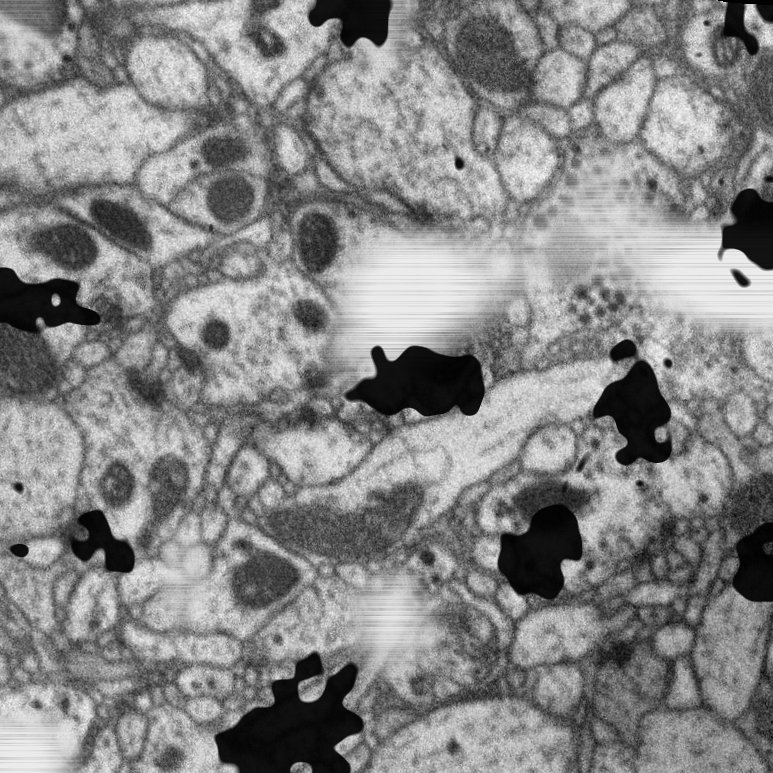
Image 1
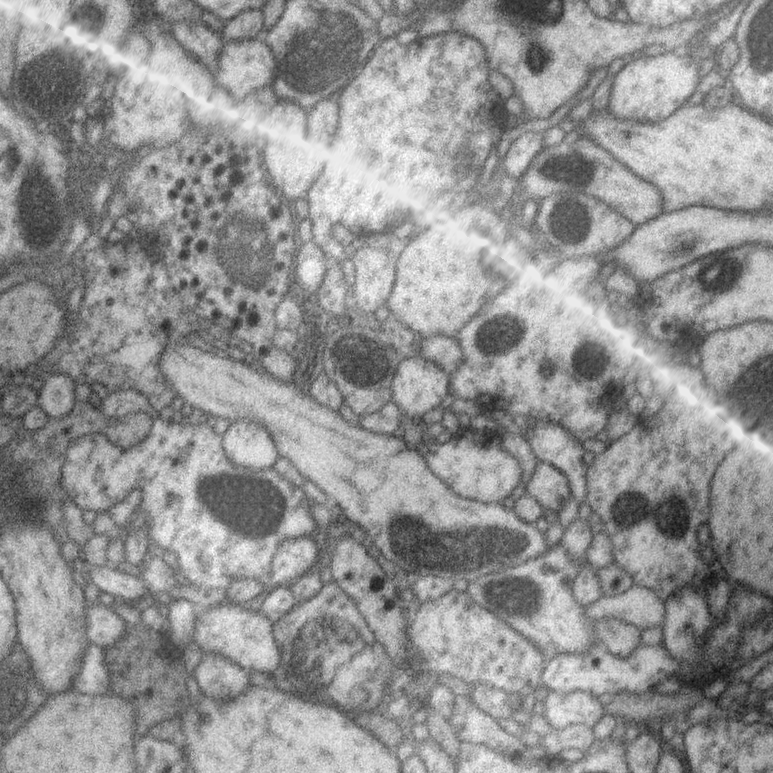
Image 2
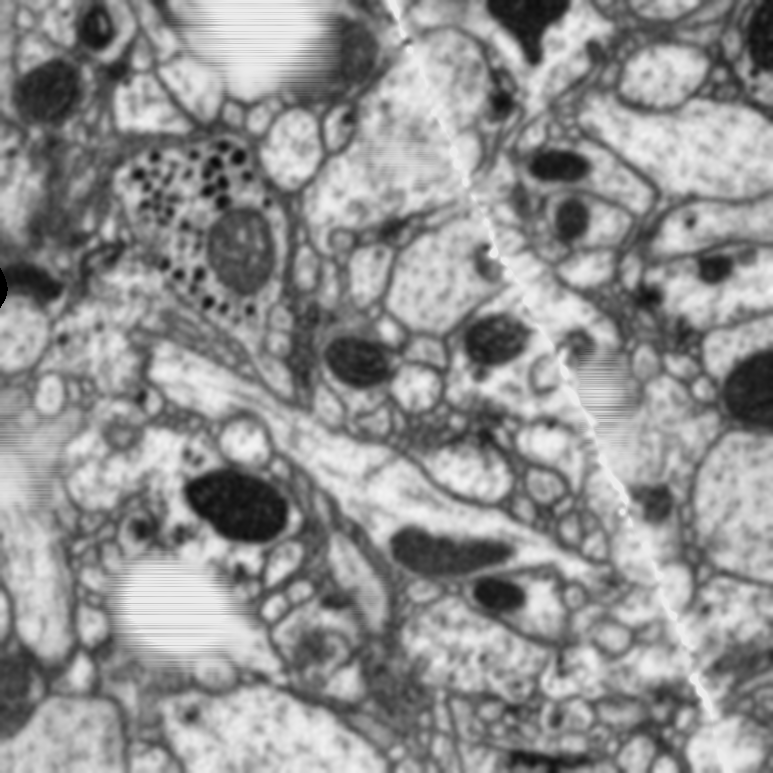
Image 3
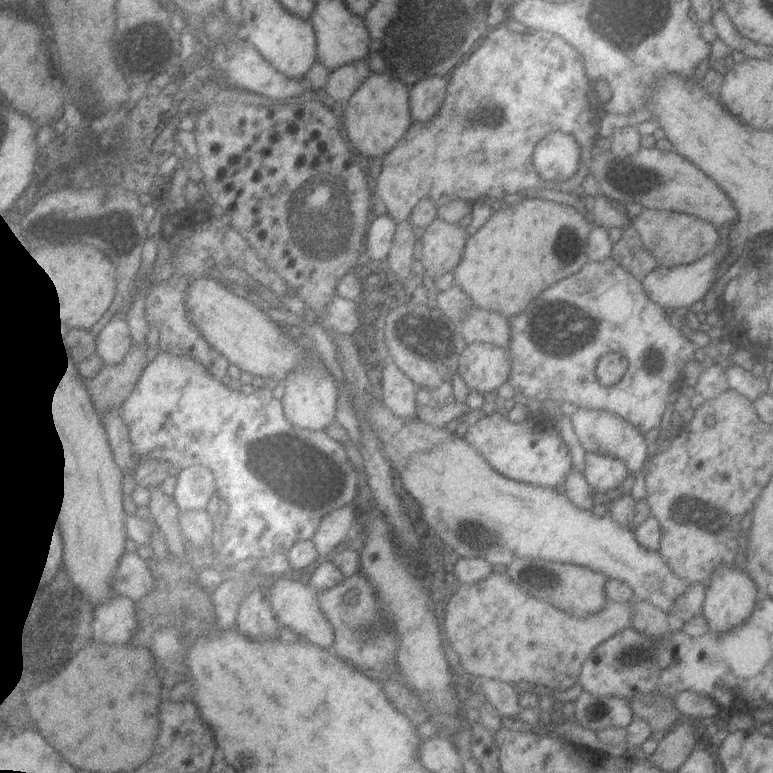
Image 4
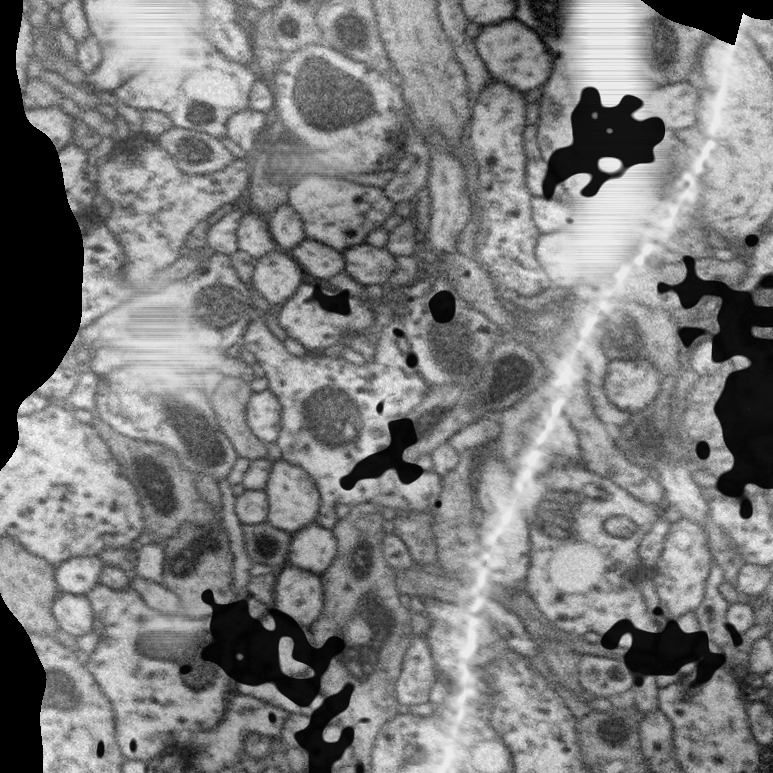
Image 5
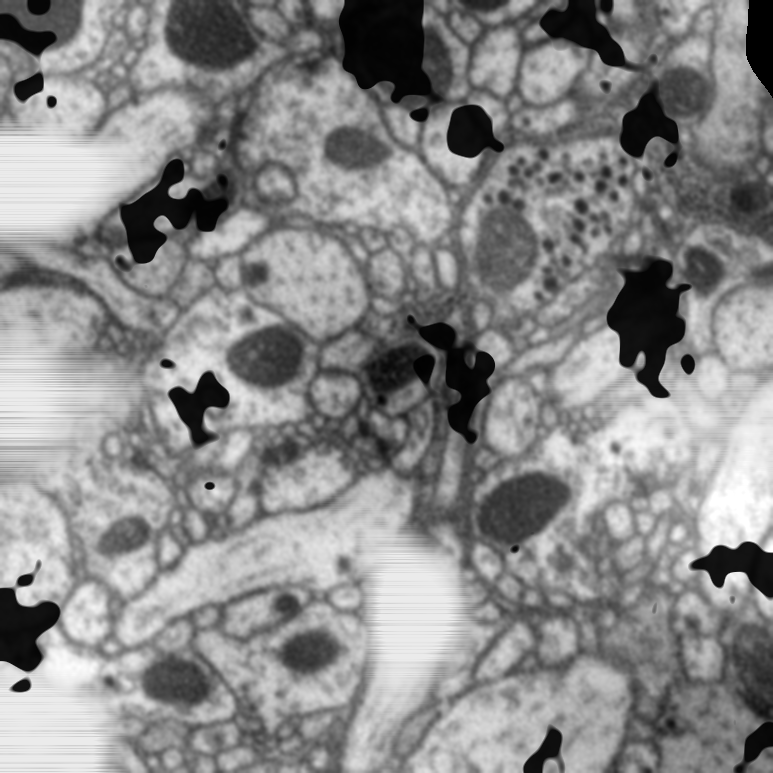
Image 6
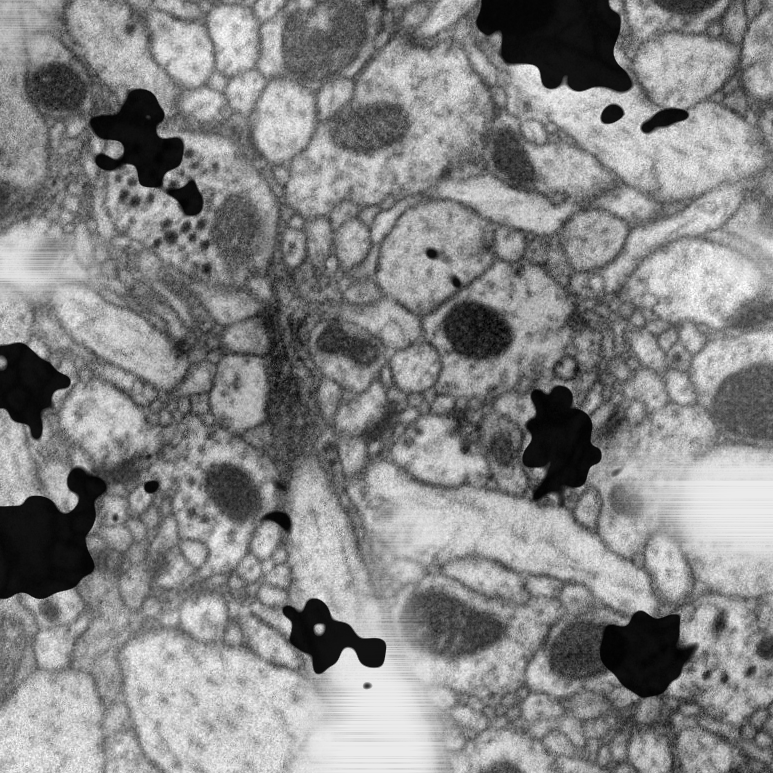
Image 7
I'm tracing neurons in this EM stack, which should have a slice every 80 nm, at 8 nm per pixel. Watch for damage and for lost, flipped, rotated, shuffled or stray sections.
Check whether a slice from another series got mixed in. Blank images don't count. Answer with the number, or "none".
5

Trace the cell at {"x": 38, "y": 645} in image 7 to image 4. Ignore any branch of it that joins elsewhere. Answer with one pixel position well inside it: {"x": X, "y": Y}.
{"x": 115, "y": 623}

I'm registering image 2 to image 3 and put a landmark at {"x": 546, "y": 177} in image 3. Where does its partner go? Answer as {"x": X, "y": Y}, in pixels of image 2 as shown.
{"x": 543, "y": 183}

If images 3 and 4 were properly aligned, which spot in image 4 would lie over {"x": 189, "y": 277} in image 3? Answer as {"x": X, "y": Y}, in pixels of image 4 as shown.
{"x": 266, "y": 241}

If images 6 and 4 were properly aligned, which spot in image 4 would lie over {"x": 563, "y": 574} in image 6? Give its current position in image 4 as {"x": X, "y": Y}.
{"x": 253, "y": 536}

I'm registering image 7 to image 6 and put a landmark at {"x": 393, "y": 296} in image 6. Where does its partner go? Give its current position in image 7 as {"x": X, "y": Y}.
{"x": 351, "y": 276}

